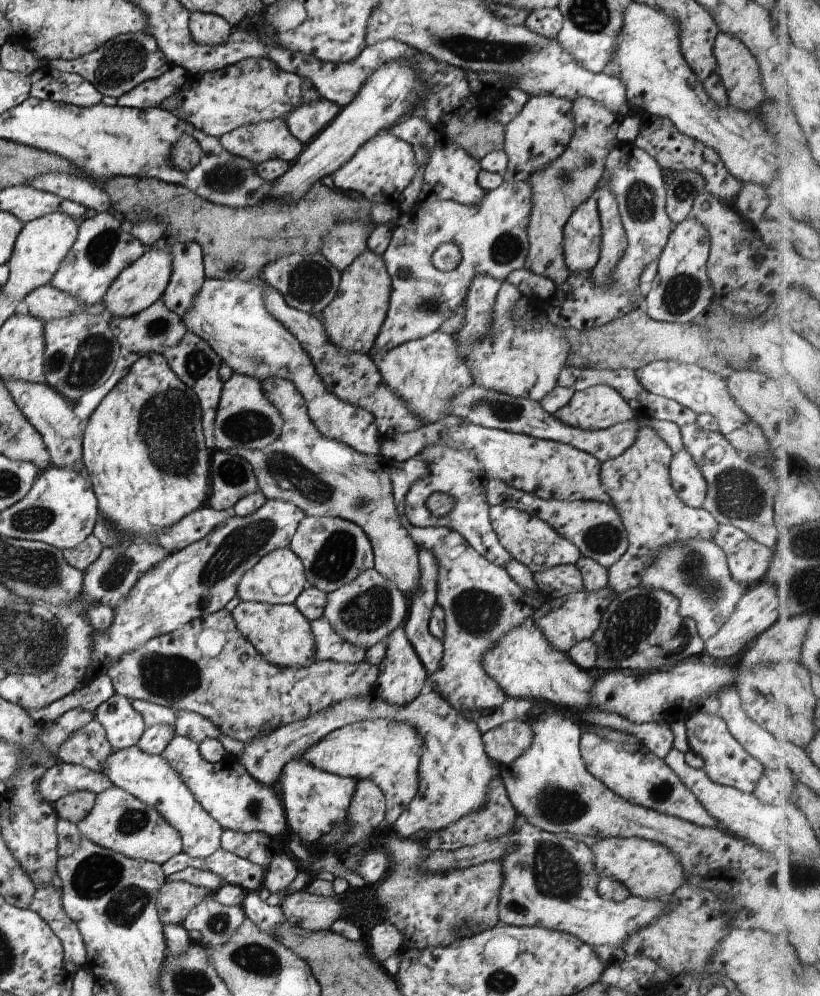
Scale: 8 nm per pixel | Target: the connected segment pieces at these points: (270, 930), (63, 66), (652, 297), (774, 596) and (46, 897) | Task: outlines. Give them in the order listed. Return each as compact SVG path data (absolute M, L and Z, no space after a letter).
M259 891L246 893L241 908L245 916L268 936L274 937L274 930L287 921L285 912L280 906L270 906L259 898Z
M148 32L120 34L116 38L112 38L112 40L102 44L98 50L94 50L82 58L73 60L52 59L49 62L51 70L80 74L80 77L84 78L89 84L92 84L100 94L116 99L127 94L141 83L166 74L171 66L171 63L159 50L156 38Z
M690 212L673 228L658 258L658 274L652 280L652 290L644 298L642 307L653 320L685 324L693 322L698 314L704 314L711 307L716 299L707 272L709 254L710 234Z
M764 582L750 586L736 604L732 616L726 620L726 623L716 634L704 641L704 652L712 658L718 658L718 660L726 660L726 658L736 656L748 646L748 642L752 642L776 622L776 616L780 609L781 594L776 590L776 586L768 586Z
M52 884L37 887L29 910L36 912L60 938L64 950L64 968L76 974L83 966L90 965L78 926L64 913L62 890Z

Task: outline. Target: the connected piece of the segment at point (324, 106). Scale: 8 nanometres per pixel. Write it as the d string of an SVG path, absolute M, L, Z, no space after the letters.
M320 97L316 102L298 106L284 120L292 135L307 146L332 123L341 110L334 102Z

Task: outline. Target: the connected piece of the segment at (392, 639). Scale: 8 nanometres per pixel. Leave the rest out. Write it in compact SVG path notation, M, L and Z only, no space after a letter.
M404 624L392 630L383 641L386 642L386 656L377 667L379 672L377 679L378 696L392 706L404 706L404 704L418 698L418 694L427 684L428 674L406 637Z

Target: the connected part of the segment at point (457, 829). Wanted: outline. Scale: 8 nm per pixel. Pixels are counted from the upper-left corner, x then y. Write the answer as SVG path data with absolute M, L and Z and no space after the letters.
M499 776L492 778L492 786L488 786L488 802L484 802L484 808L478 812L472 812L458 822L450 824L447 828L438 831L440 850L454 851L456 849L470 847L485 841L494 841L506 836L508 832L515 830L520 832L521 821L516 815L510 800L508 799L504 784Z

